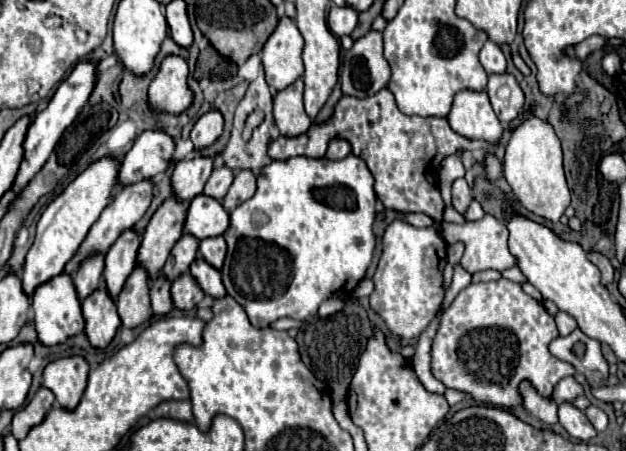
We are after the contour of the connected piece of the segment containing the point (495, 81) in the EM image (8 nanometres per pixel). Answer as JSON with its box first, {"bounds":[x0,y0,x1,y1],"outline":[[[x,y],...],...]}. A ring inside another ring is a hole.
{"bounds":[487,73,525,127],"outline":[[[509,73],[491,75],[489,83],[487,83],[487,95],[489,95],[493,111],[499,117],[503,127],[507,127],[523,111],[525,95],[523,95],[519,83],[515,81],[515,77]]]}

